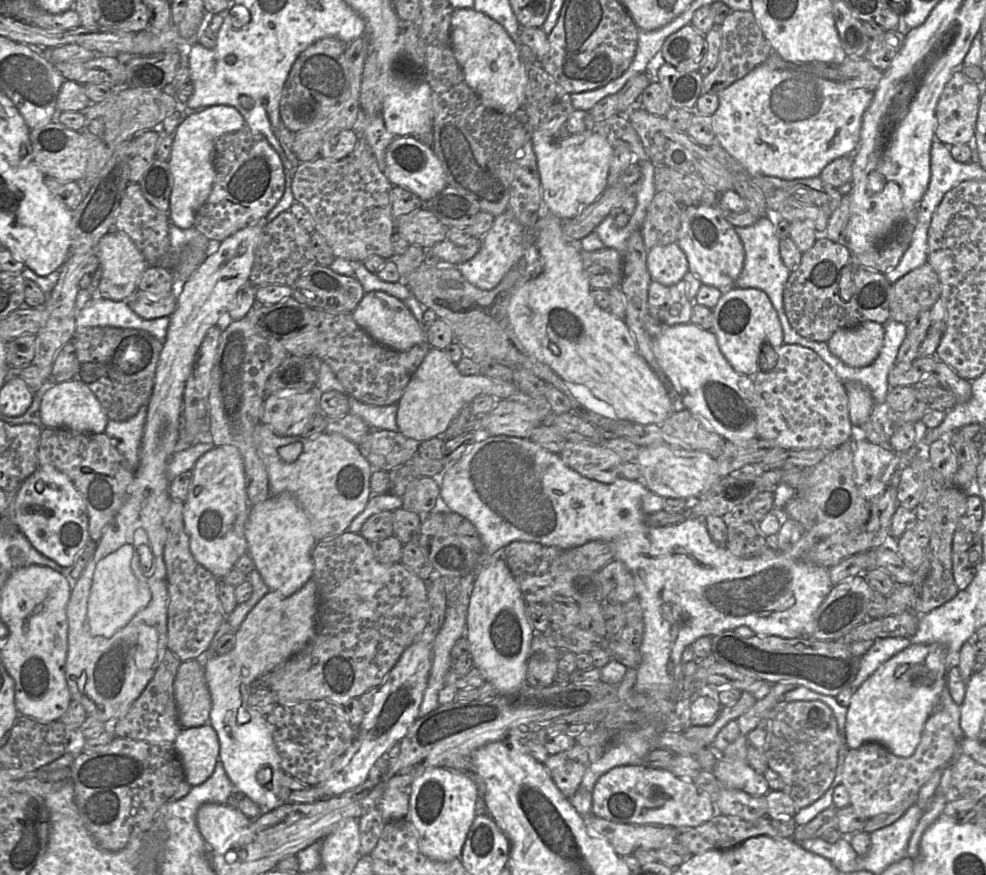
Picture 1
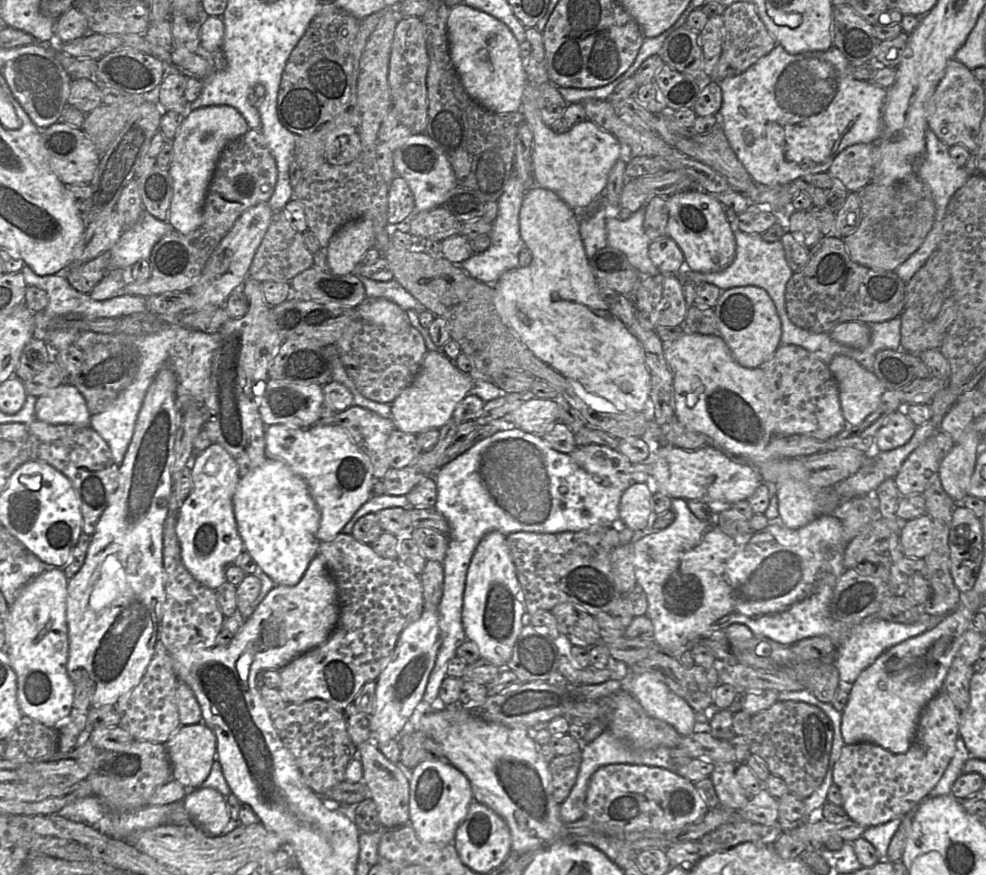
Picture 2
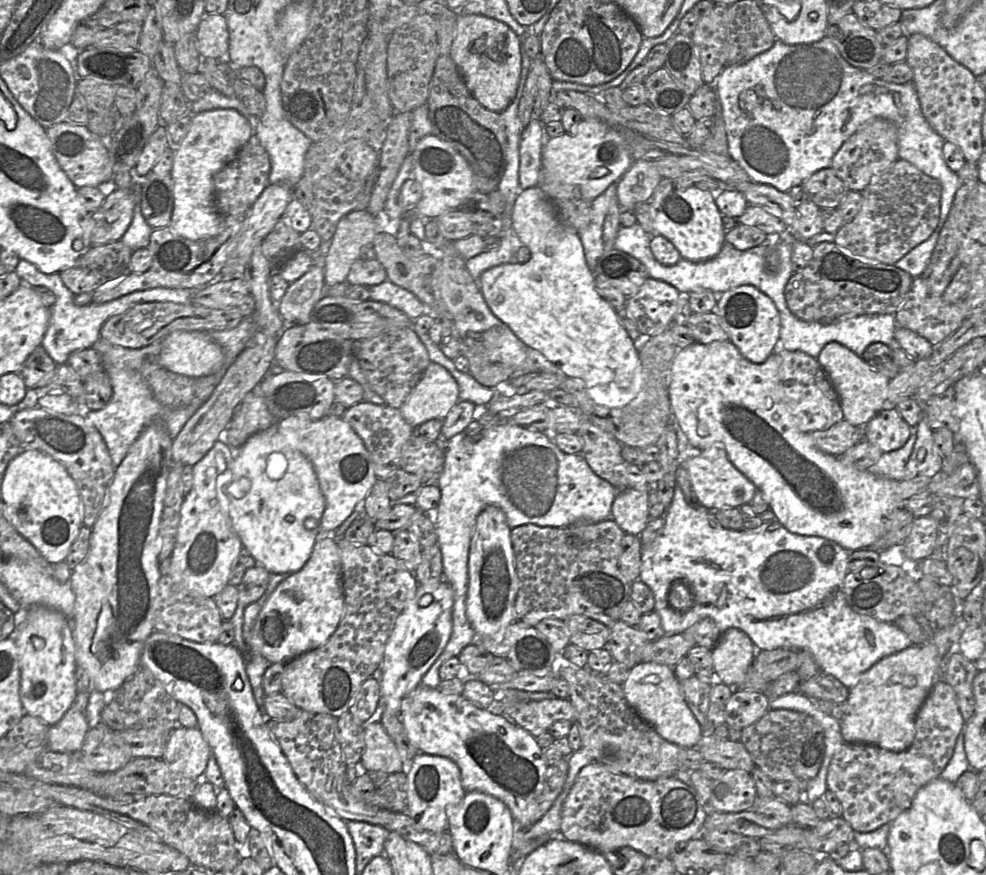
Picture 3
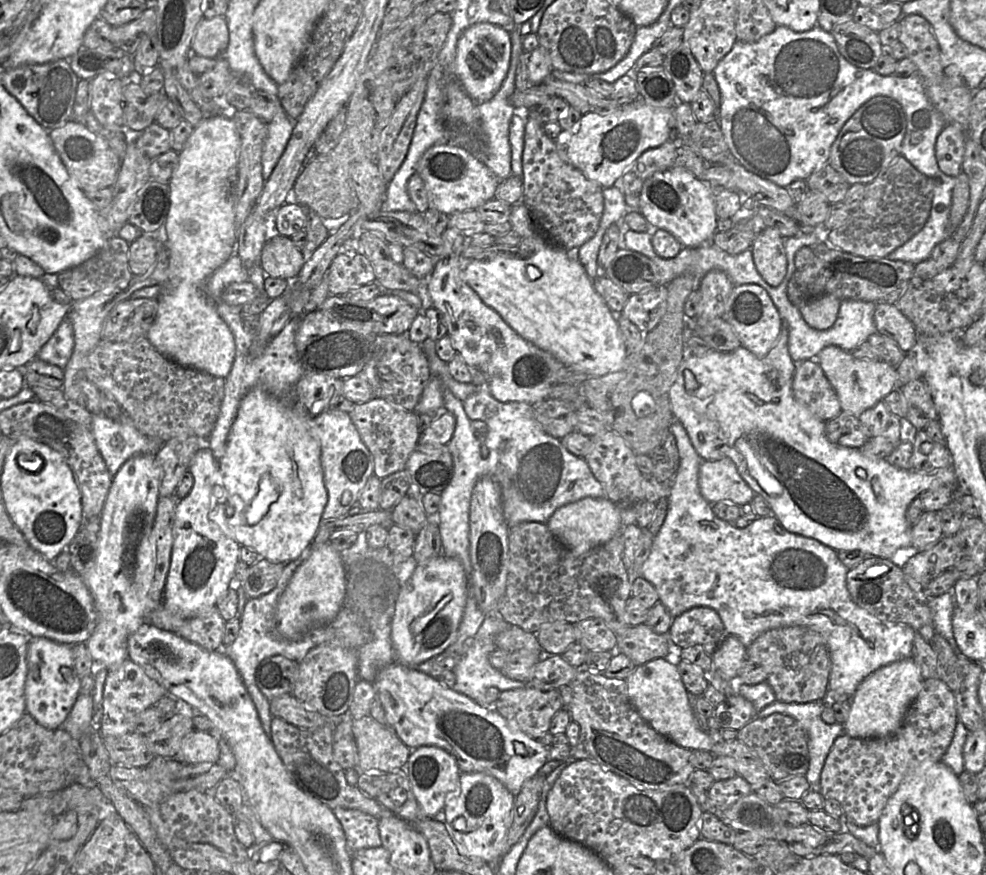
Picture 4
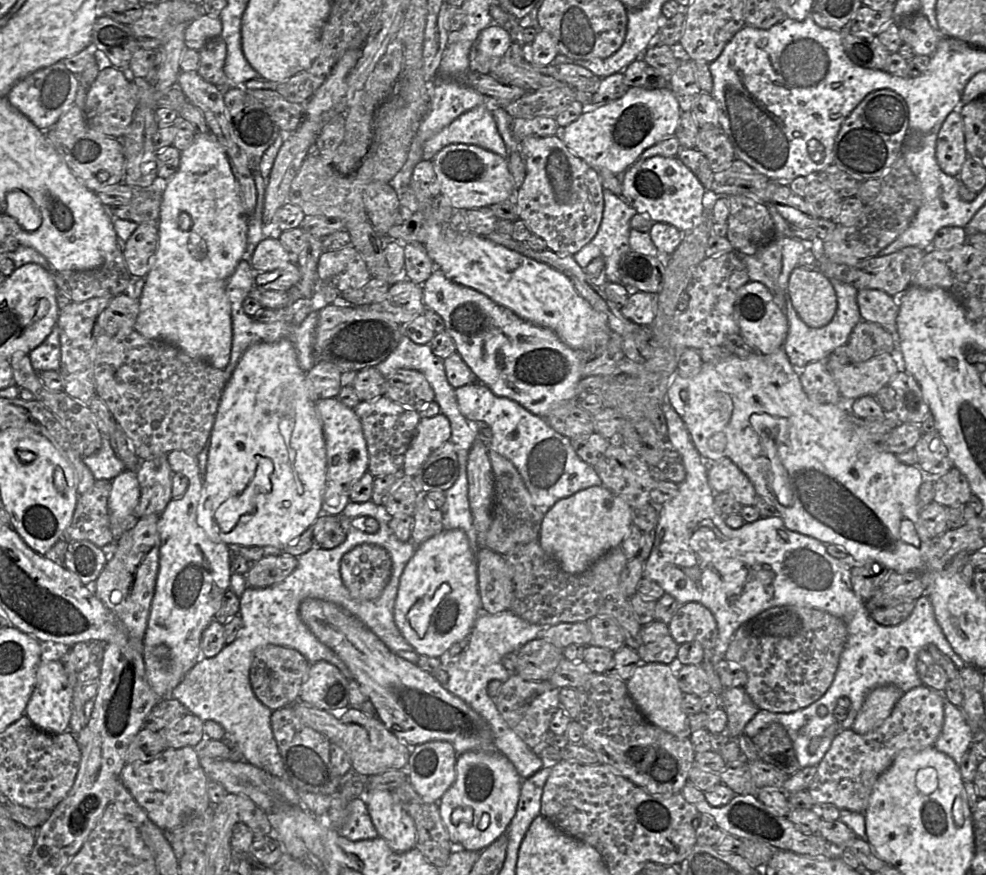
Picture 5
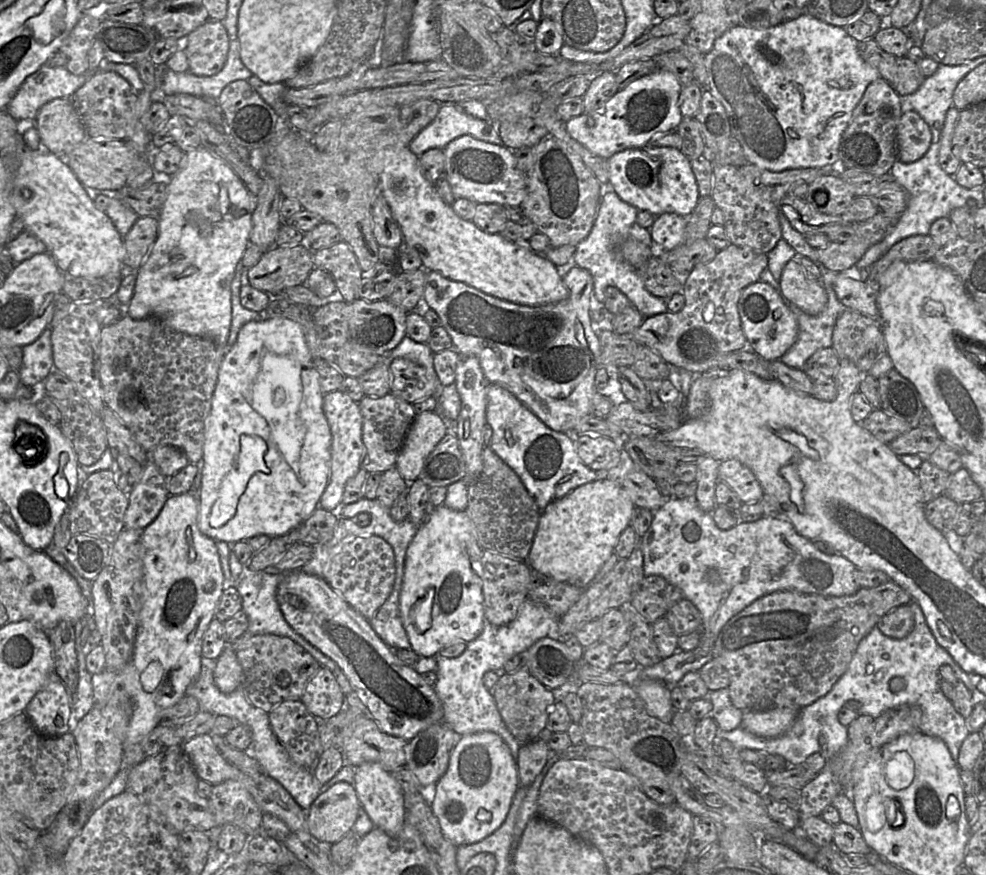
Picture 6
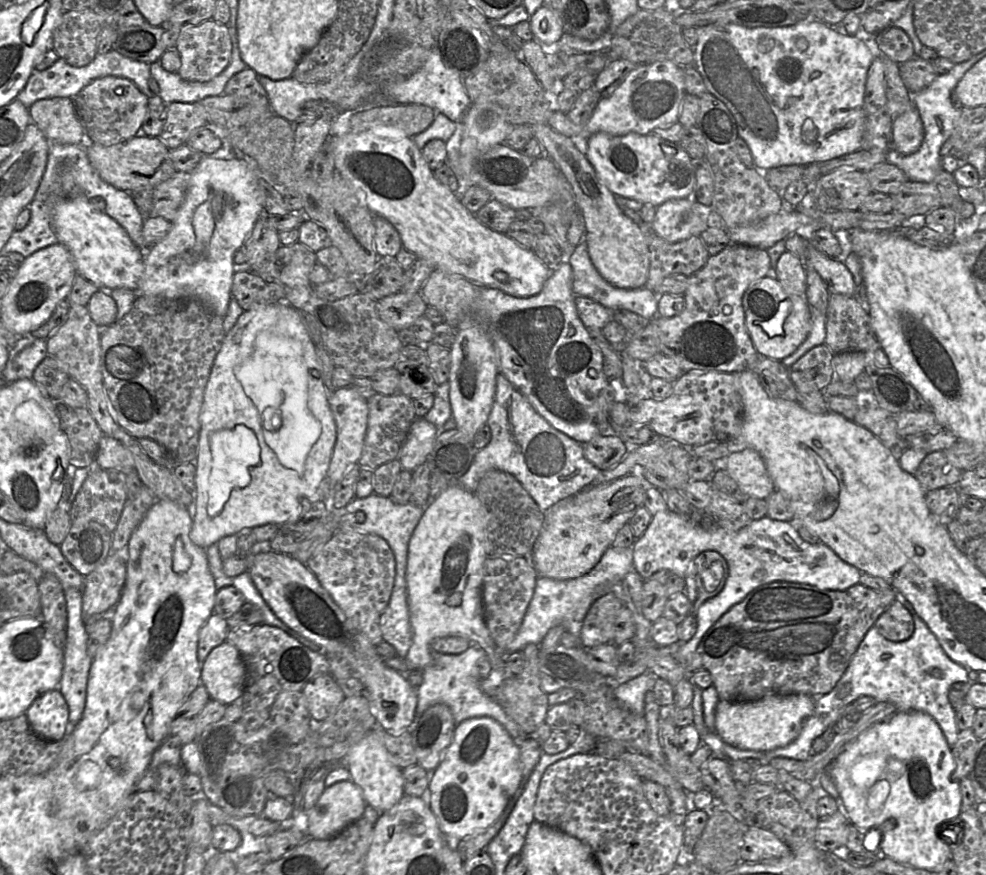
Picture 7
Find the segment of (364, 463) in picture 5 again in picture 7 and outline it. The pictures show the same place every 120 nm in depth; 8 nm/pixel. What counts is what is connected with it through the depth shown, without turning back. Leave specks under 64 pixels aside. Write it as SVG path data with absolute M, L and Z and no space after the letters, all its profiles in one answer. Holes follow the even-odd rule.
M352 387L335 389L329 396L329 403L337 426L337 439L327 473L327 482L329 481L331 484L331 488L351 466L358 464L362 455L368 425L367 400Z

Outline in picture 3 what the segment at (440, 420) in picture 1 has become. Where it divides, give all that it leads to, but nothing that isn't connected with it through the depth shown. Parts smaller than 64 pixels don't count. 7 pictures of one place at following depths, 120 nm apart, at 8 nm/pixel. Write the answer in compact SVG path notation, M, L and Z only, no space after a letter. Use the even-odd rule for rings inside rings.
M430 362L399 410L417 429L430 419L443 420L459 401L459 388L454 377L442 365Z

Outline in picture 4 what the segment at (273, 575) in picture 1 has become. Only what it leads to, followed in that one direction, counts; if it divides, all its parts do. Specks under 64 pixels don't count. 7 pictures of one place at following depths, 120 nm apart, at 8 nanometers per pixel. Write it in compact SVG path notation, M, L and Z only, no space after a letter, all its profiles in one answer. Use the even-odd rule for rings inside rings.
M261 388L250 389L240 401L227 437L225 454L218 464L223 484L213 487L208 511L209 519L218 529L241 546L253 549L260 557L273 563L287 564L306 553L320 526L328 494L320 445L297 414ZM293 478L301 483L302 498L296 497L293 492Z

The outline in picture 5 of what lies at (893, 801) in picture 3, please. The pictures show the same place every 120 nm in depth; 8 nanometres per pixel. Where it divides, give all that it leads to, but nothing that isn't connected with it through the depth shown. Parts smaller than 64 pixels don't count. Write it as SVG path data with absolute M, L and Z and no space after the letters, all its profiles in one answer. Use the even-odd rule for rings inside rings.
M925 685L915 687L903 694L891 714L871 732L858 734L850 728L838 733L817 765L816 774L807 788L815 808L832 803L840 810L864 814L877 779L901 751L934 746L944 723L943 695L944 691Z

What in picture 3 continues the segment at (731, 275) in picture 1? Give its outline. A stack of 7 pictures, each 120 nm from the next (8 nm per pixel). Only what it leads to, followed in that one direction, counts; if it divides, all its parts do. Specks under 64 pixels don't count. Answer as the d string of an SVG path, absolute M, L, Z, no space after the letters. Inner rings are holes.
M662 179L650 200L655 233L667 238L682 259L698 263L718 255L725 243L726 232L711 192L694 187L680 188L673 180Z

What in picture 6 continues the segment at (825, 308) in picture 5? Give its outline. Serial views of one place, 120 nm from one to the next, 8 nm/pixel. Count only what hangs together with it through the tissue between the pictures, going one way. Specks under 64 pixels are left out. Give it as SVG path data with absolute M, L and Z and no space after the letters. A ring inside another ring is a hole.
M794 258L785 264L779 284L783 298L806 314L818 315L827 304L825 288L819 281L809 278Z

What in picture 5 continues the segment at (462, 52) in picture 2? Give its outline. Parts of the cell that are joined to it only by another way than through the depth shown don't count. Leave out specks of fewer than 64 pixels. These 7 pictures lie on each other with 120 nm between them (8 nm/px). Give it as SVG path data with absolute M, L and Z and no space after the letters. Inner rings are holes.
M492 24L485 28L469 54L469 69L489 74L511 47L509 33L501 26Z

